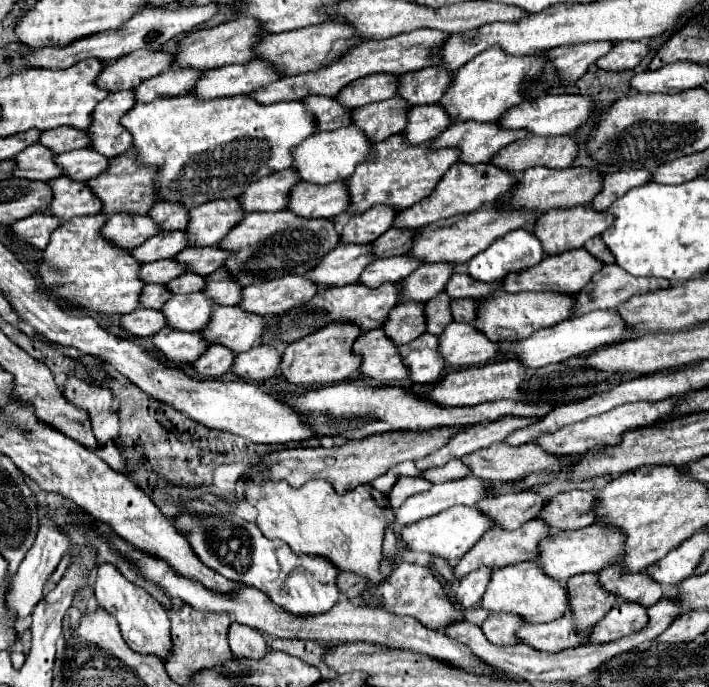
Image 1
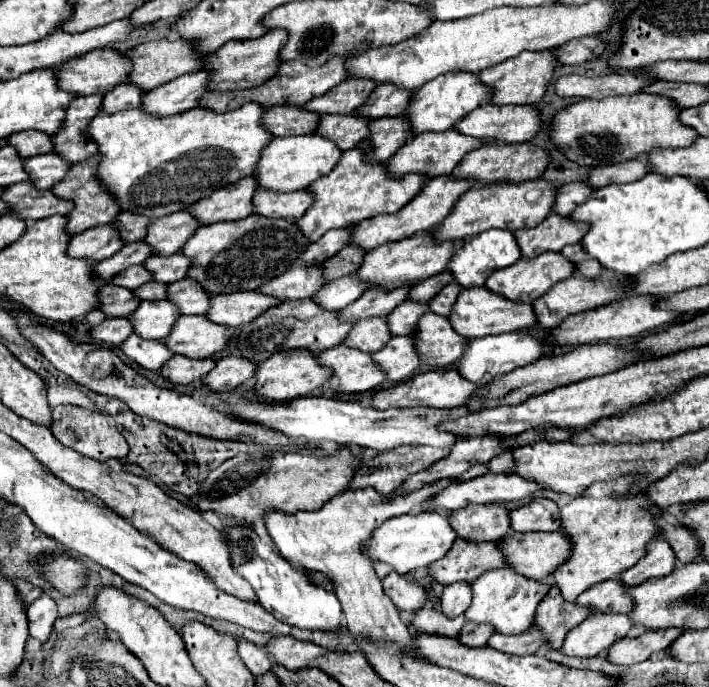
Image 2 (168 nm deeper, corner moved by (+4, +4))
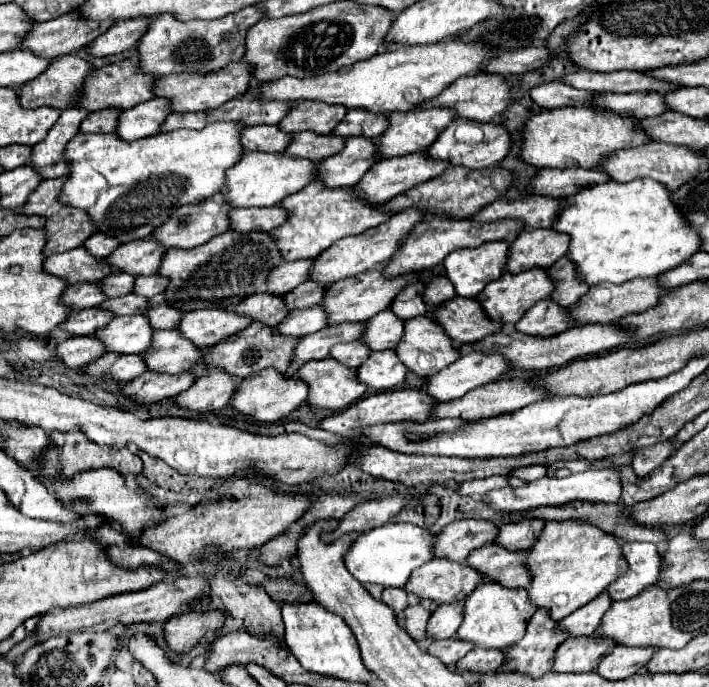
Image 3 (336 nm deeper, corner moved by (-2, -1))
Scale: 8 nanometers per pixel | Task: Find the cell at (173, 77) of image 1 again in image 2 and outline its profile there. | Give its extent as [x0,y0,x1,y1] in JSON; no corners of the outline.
[101,83,145,113]

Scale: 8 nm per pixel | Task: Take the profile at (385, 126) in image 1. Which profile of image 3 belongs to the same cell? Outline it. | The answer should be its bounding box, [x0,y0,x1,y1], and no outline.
[285,132,345,162]

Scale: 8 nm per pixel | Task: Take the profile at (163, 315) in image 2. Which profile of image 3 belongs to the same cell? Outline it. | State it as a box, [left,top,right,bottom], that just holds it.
[93,316,153,354]

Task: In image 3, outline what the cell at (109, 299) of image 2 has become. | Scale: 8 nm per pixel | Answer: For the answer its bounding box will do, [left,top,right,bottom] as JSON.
[59,306,113,336]

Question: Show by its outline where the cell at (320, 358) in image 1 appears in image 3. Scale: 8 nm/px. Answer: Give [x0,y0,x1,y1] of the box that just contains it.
[229,368,307,424]

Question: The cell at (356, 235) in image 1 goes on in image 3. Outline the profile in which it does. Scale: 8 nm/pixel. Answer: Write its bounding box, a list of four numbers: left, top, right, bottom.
[263,260,313,296]

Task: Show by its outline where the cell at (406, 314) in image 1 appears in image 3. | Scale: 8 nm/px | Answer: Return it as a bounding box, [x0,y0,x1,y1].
[331,340,369,368]

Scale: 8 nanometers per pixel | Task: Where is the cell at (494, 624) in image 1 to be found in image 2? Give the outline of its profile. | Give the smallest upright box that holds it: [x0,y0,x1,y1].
[459,621,495,647]

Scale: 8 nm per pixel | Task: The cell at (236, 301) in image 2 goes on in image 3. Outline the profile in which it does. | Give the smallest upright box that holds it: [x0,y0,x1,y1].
[177,310,253,348]

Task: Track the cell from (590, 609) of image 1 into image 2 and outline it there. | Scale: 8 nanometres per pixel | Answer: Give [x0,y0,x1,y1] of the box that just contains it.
[535,587,593,649]

